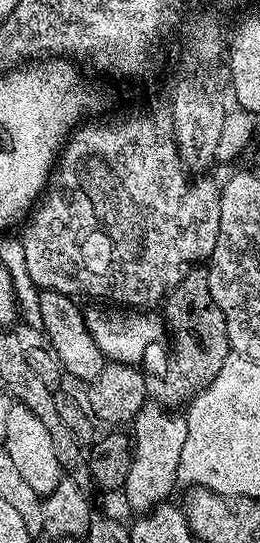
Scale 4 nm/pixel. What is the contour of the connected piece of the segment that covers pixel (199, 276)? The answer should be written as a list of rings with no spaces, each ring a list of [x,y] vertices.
[[[192,269],[166,299],[166,306],[169,338],[171,334],[175,341],[175,363],[167,370],[167,383],[157,402],[164,408],[183,408],[214,380],[227,355],[232,353],[229,328],[225,328],[225,312],[217,308],[217,300],[213,300],[213,292],[209,292],[206,269]]]

